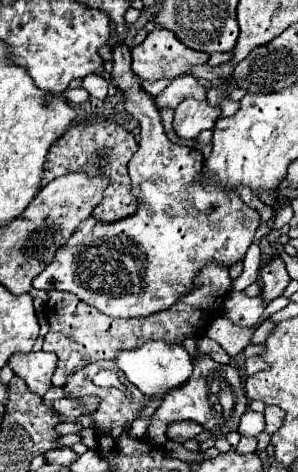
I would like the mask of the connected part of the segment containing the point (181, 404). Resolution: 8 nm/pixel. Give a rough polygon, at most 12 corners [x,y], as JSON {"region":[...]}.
{"region":[[210,354],[164,396],[148,428],[164,444],[172,422],[214,436],[238,430],[248,404],[238,370]]}

